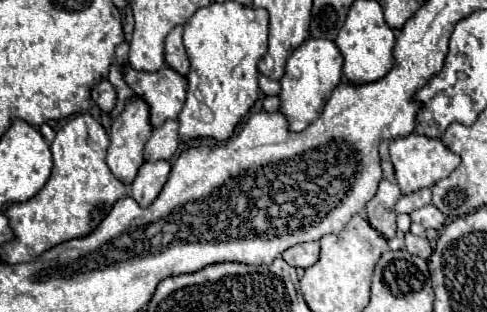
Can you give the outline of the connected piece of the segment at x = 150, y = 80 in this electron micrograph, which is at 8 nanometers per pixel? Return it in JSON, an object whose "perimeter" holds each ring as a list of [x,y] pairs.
{"perimeter":[[[123,41],[121,45],[117,45],[117,49],[115,49],[115,61],[117,61],[117,65],[123,67],[123,79],[131,87],[133,95],[141,97],[149,105],[149,121],[151,121],[151,125],[153,127],[161,127],[167,119],[175,119],[179,115],[179,111],[183,109],[185,93],[187,93],[187,79],[181,77],[181,75],[177,75],[169,67],[165,67],[161,71],[155,71],[155,73],[135,71],[127,63],[127,49],[129,49],[129,43],[127,41]]]}

